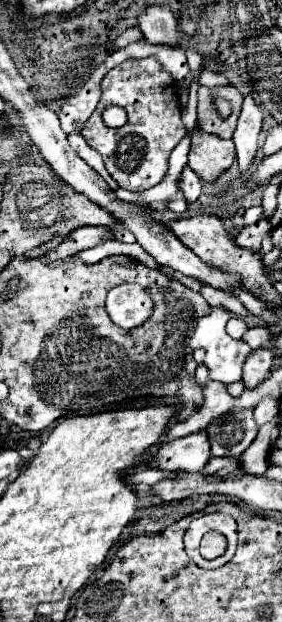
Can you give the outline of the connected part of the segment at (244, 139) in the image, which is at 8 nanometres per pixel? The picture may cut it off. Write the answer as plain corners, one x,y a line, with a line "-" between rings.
245,94
243,100
243,110
237,122
237,130
233,134
233,142
237,148
237,164
241,172
247,172
253,164
253,158
259,150
257,146
257,136
261,132
261,108
257,106
257,102
253,100
251,94

